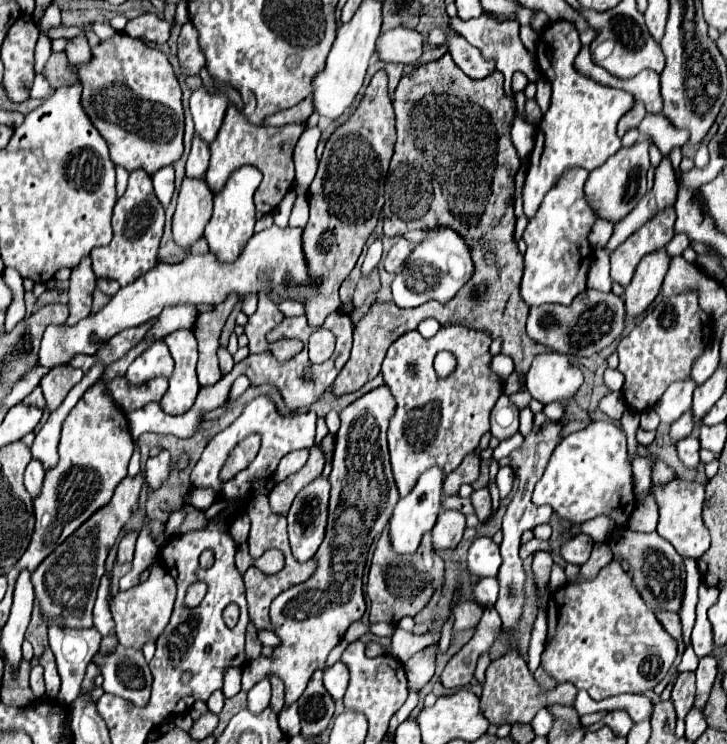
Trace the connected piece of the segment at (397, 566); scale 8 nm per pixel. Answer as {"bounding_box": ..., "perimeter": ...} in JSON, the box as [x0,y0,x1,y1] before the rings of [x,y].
{"bounding_box":[367,528,443,624],"perimeter":[[[389,528],[383,530],[373,562],[369,568],[367,596],[371,600],[369,622],[397,624],[403,616],[415,616],[431,598],[433,590],[443,584],[443,560],[435,554],[431,546],[431,534],[425,532],[415,554],[395,554],[389,542]]]}

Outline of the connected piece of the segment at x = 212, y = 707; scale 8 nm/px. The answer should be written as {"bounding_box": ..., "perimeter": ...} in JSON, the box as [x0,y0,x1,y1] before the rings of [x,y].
{"bounding_box":[207,690,225,715],"perimeter":[[[216,690],[207,701],[207,706],[211,712],[218,715],[224,706],[225,697],[221,690]]]}

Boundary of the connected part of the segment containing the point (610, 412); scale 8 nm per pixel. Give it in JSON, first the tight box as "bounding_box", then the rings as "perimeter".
{"bounding_box":[601,392,625,420],"perimeter":[[[611,392],[601,400],[601,412],[605,412],[611,420],[619,420],[623,410],[625,410],[625,400],[621,392]]]}

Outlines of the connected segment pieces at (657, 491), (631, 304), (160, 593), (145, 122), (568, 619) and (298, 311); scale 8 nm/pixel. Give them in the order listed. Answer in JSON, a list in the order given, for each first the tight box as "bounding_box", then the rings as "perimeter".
[{"bounding_box":[651,478,711,560],"perimeter":[[[679,478],[671,480],[665,488],[651,488],[651,494],[657,498],[659,504],[659,526],[657,534],[673,544],[673,548],[683,558],[699,560],[711,546],[709,542],[709,530],[703,524],[701,510],[705,502],[705,486],[699,482],[683,482]]]},{"bounding_box":[625,248,669,316],"perimeter":[[[665,248],[643,256],[631,284],[625,288],[625,308],[629,316],[639,316],[655,300],[661,290],[661,282],[669,268],[669,254]]]},{"bounding_box":[109,564,175,648],"perimeter":[[[153,564],[149,568],[149,572],[151,572],[151,576],[147,582],[141,582],[139,586],[129,588],[125,592],[119,590],[109,600],[111,616],[115,620],[115,632],[123,646],[141,648],[145,642],[155,642],[157,636],[161,634],[161,630],[165,630],[165,626],[169,624],[169,614],[171,614],[173,602],[175,602],[175,580],[159,564]]]},{"bounding_box":[71,34,183,174],"perimeter":[[[115,34],[113,38],[99,42],[99,46],[91,48],[91,52],[93,56],[87,64],[71,68],[83,86],[81,106],[99,134],[107,140],[111,162],[123,166],[127,172],[141,168],[147,174],[153,174],[159,168],[177,162],[183,154],[183,106],[181,86],[173,74],[167,56],[161,50],[151,48],[127,34]]]},{"bounding_box":[541,562,677,700],"perimeter":[[[617,562],[607,564],[593,580],[579,580],[567,584],[555,594],[551,594],[547,604],[547,644],[541,656],[541,666],[557,680],[571,682],[583,688],[593,700],[603,700],[617,694],[641,694],[653,690],[669,672],[677,656],[677,640],[673,640],[665,628],[655,618],[653,610],[645,606],[637,590],[633,588],[631,576],[617,566]]]},{"bounding_box":[277,298,305,316],"perimeter":[[[283,298],[277,302],[277,308],[281,310],[283,316],[301,316],[305,314],[303,310],[303,304],[299,300],[289,300],[289,298]]]}]

